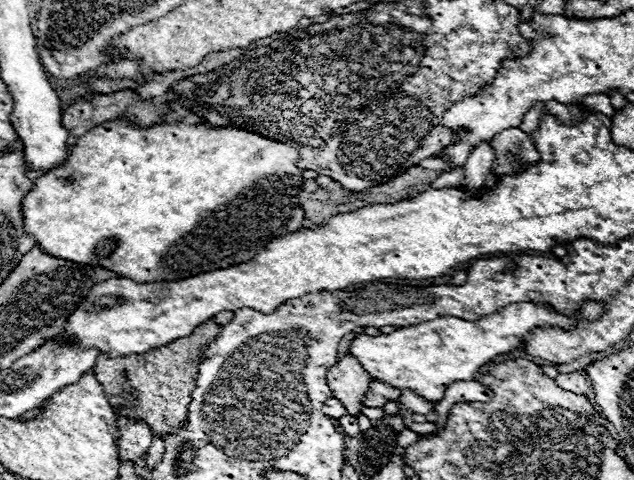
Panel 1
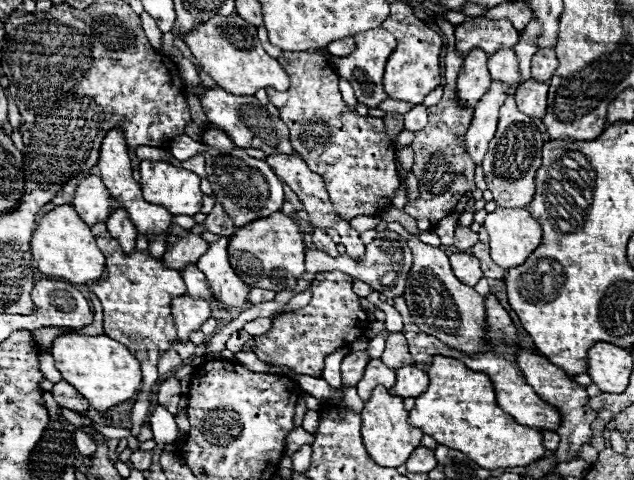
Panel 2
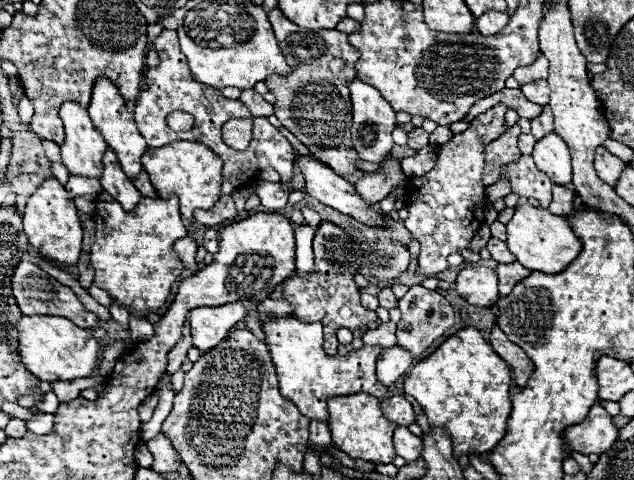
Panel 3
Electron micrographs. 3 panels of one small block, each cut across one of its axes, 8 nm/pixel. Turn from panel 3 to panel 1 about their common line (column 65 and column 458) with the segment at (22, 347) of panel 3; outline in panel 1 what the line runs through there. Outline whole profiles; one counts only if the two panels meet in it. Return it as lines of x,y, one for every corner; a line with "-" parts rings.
518,302
504,306
502,310
484,316
480,320
468,322
462,318
436,318
416,326
398,328
392,334
366,336
360,334
350,344
350,354
366,368
366,372
374,380
382,380
394,388
410,388
426,400
442,400
446,388
454,380
476,380
478,370
488,364
492,358
500,354
508,354
512,350
522,350
526,338
536,328
562,328
574,330
580,320
596,322
606,314
606,306
602,302
582,302
574,316
558,314
546,304
534,302

